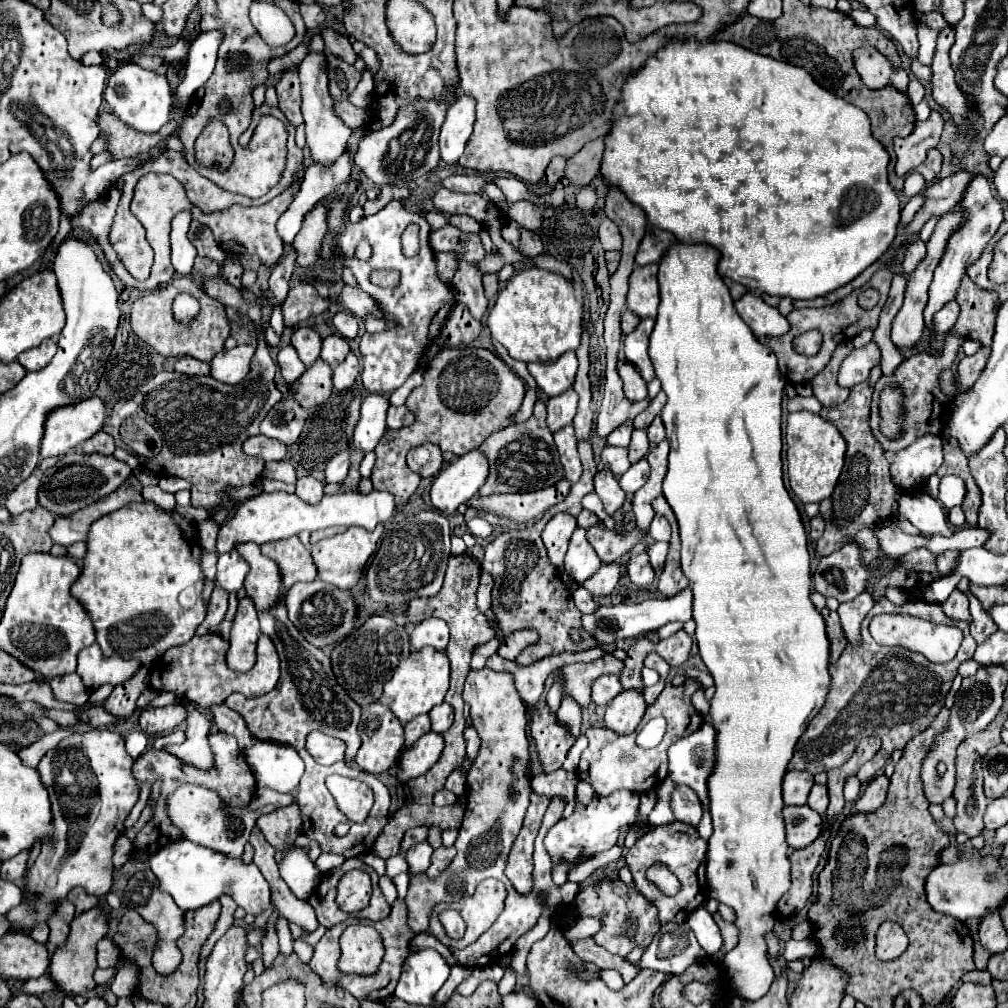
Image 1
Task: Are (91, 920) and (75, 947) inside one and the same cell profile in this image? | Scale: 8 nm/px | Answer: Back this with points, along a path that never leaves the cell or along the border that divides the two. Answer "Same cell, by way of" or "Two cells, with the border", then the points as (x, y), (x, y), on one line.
Same cell, by way of (85, 934)

